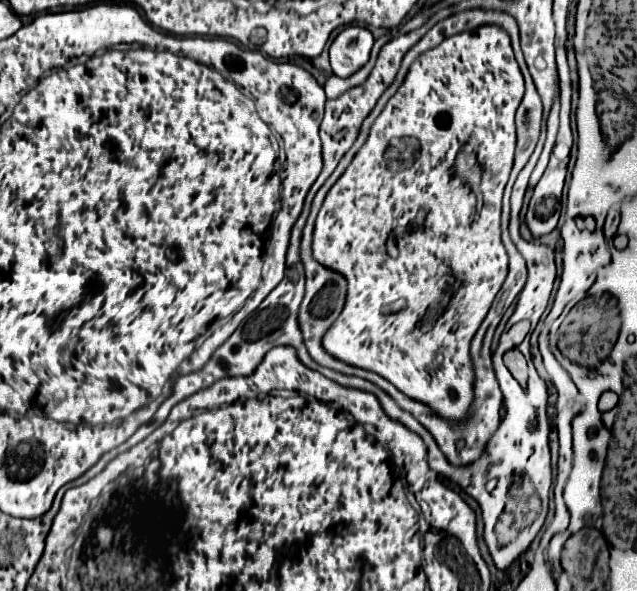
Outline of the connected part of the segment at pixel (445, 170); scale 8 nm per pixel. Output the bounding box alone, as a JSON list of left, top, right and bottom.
[313,26,525,418]

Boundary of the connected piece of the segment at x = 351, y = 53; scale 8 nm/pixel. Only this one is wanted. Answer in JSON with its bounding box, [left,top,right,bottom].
[329,26,373,78]

